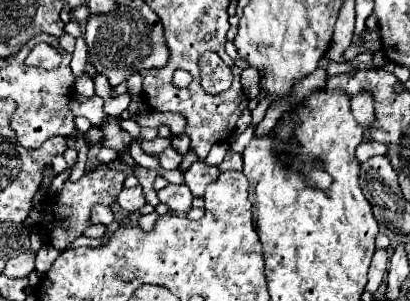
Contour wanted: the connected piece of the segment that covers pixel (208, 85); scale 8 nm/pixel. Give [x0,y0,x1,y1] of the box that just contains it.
[199,51,233,94]

